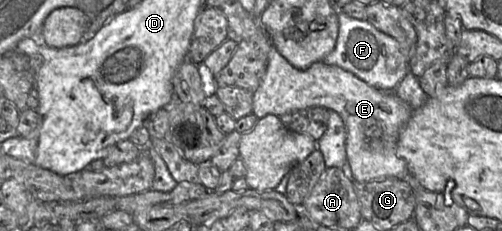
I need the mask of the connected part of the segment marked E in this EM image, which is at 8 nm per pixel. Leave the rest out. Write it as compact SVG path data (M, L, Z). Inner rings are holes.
M272 46L268 54L265 76L257 90L253 92L252 97L252 114L258 119L267 115L281 117L287 113L311 107L323 107L338 113L347 132L347 163L344 168L354 181L369 182L384 177L402 179L410 174L406 161L397 153L397 143L401 131L412 117L414 110L395 93L374 88L351 72L334 65L327 65L324 61L315 62L305 70L297 69Z

